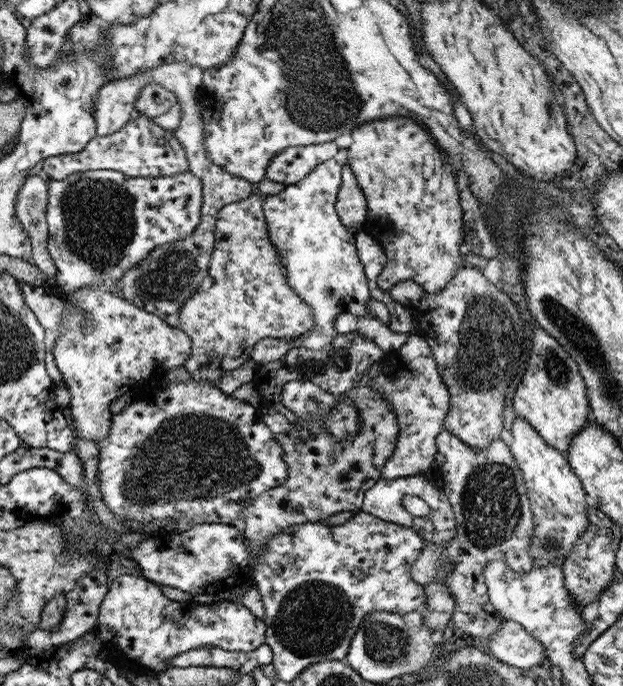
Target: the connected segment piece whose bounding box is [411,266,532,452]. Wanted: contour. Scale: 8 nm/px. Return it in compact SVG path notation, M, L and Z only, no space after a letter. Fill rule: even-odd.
M461 266L443 290L428 294L411 316L416 325L415 337L424 339L433 350L438 372L449 390L451 399L445 430L458 437L466 446L481 452L500 436L504 426L504 402L514 376L524 372L522 364L529 361L532 330L516 304L495 284L484 277L480 269Z

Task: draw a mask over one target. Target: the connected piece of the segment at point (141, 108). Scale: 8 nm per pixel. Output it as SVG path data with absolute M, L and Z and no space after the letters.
M150 81L135 100L136 113L152 118L167 113L176 105L175 94L154 81Z

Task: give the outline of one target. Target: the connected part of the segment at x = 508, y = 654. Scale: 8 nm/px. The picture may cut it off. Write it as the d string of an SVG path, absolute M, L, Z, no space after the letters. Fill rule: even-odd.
M503 619L501 628L489 637L489 646L492 654L496 659L502 660L506 664L518 670L530 670L533 666L542 666L543 661L550 662L548 655L546 655L544 645L538 642L537 638L533 637L524 627L513 620Z

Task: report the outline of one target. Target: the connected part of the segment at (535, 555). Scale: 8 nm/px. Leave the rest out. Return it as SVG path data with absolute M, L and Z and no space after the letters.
M517 416L511 433L511 453L521 470L535 524L535 533L527 553L531 556L533 565L537 566L565 562L574 543L586 532L589 525L586 491L566 456L551 444L547 444L529 422Z

